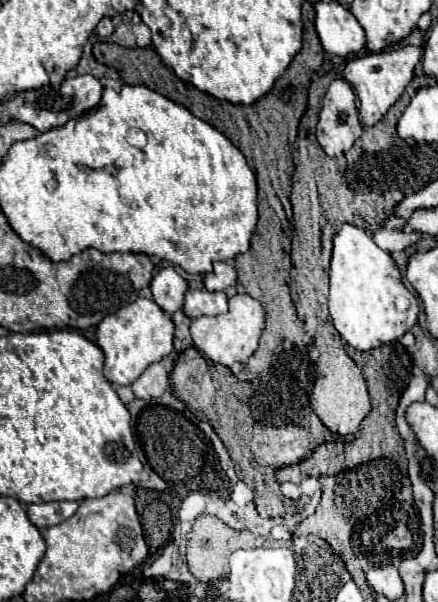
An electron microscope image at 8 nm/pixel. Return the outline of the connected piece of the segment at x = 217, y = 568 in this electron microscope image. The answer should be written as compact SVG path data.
M198 516L192 532L188 536L188 550L186 550L186 560L190 572L200 580L200 582L216 582L228 574L228 558L236 548L248 548L254 546L254 536L250 532L234 530L226 526L222 520L216 516Z

